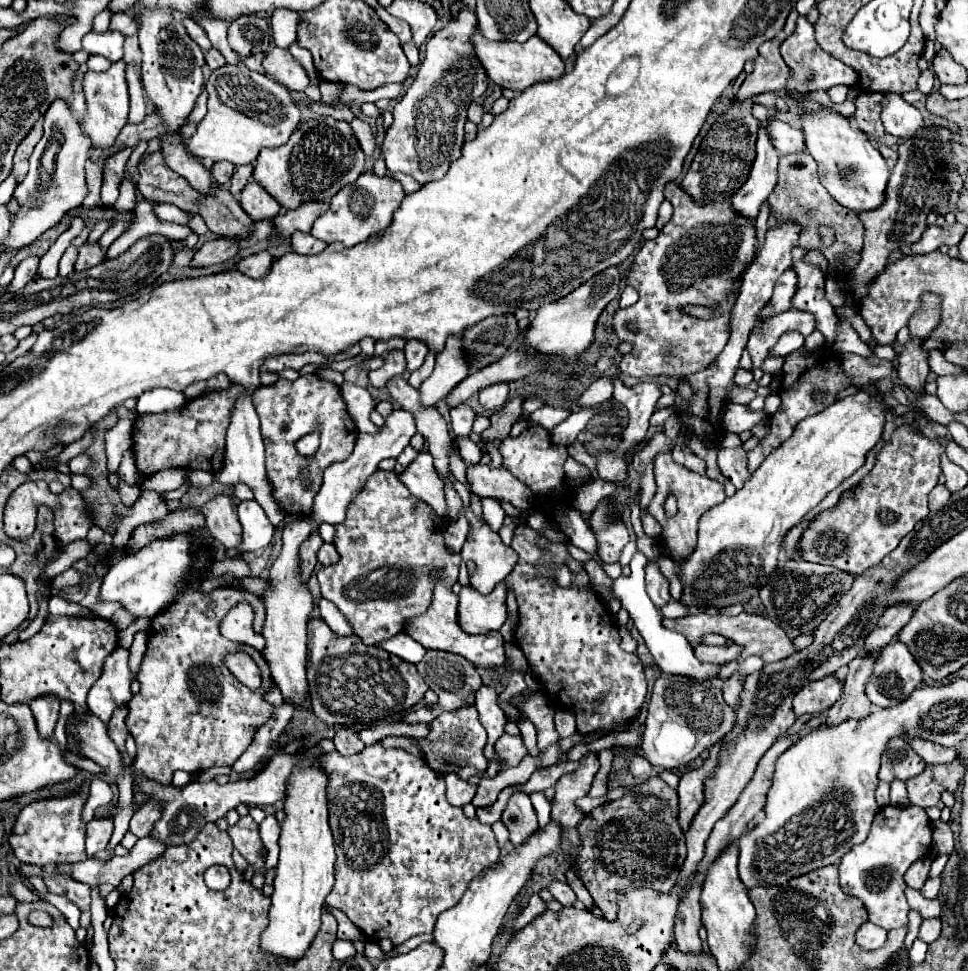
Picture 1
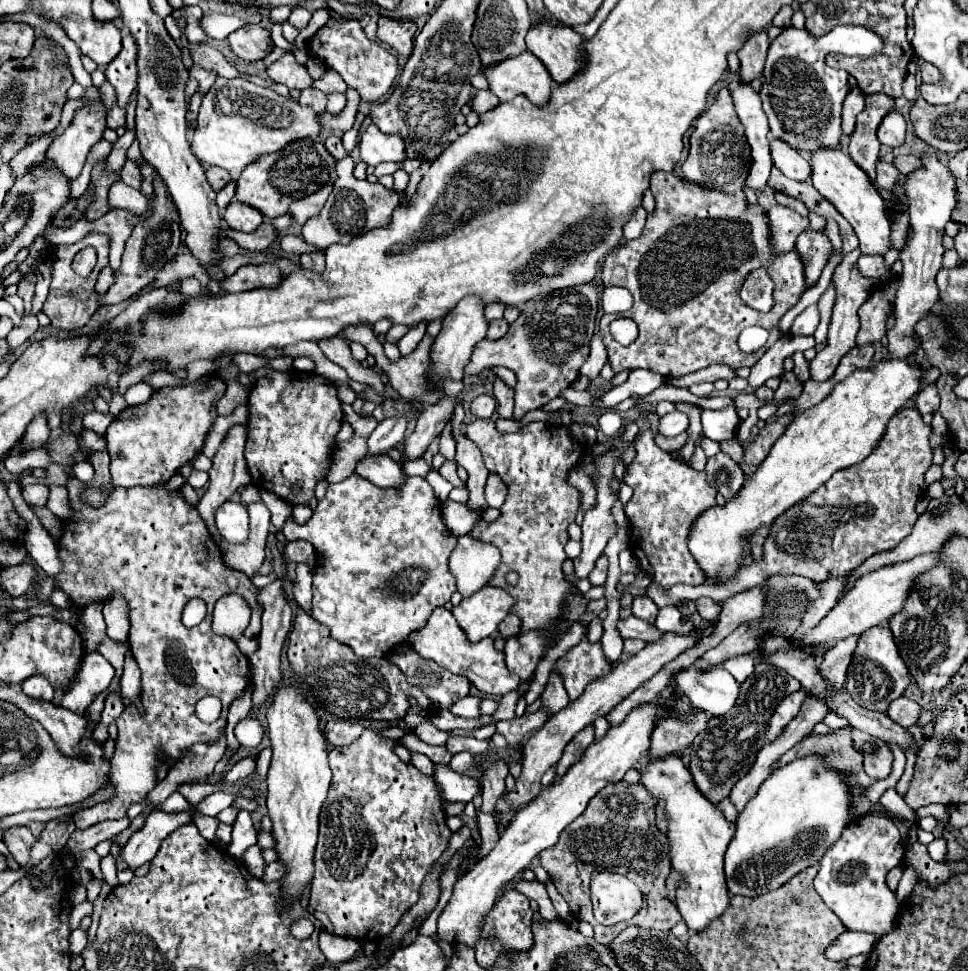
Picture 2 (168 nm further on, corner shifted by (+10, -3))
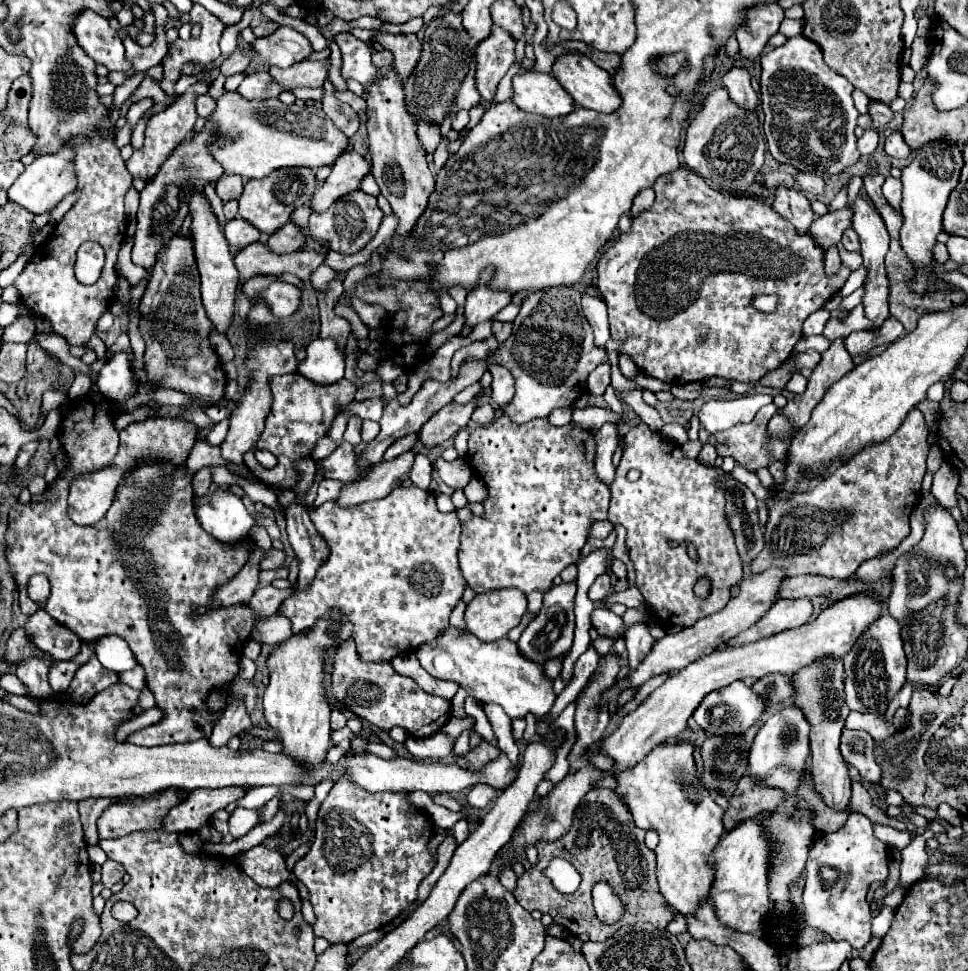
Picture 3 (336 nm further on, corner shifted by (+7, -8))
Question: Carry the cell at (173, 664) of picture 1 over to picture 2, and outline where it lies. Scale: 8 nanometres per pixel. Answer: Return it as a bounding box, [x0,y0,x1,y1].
[33,451,263,829]

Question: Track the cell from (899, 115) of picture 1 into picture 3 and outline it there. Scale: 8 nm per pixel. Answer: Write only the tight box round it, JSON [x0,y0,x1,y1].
[884,132,910,158]

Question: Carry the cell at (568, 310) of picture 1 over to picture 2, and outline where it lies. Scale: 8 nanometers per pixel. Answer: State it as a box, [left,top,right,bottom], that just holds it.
[465,283,599,419]

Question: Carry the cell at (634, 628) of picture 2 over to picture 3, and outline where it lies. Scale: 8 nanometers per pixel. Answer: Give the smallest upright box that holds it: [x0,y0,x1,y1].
[592,608,626,640]

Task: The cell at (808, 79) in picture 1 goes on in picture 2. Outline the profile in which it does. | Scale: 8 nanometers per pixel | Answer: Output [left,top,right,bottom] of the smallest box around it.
[761,27,849,155]

